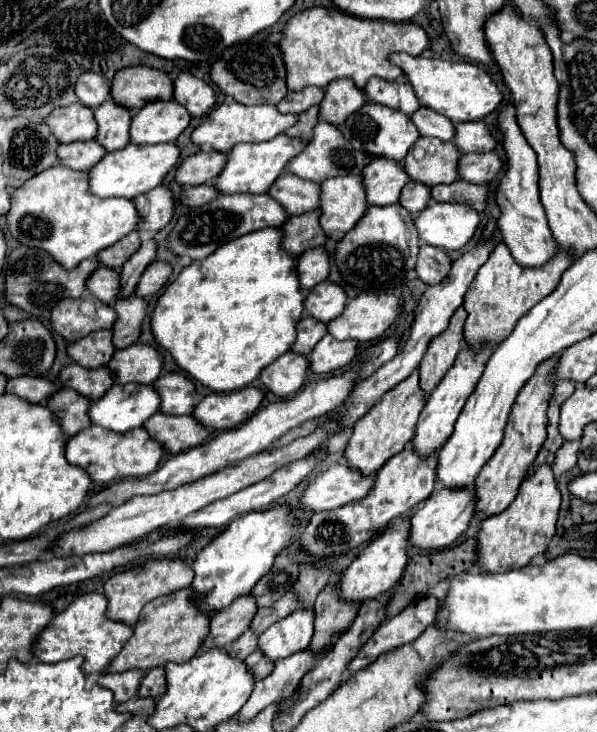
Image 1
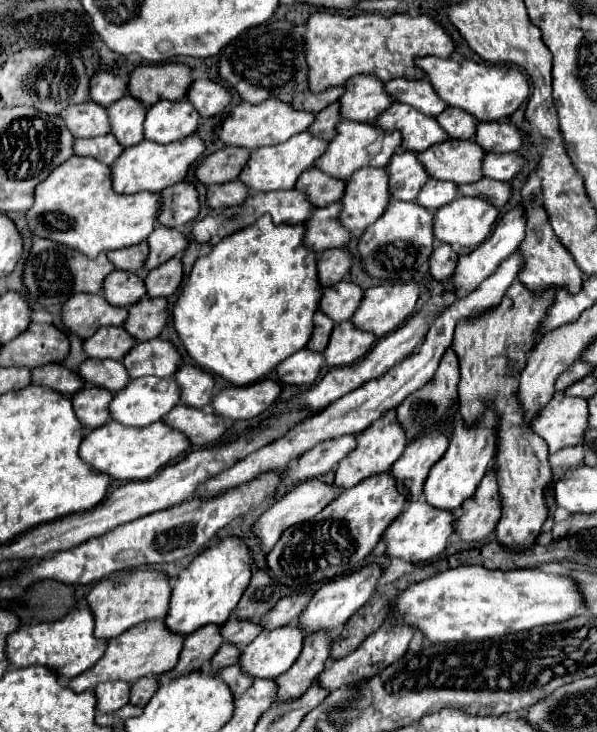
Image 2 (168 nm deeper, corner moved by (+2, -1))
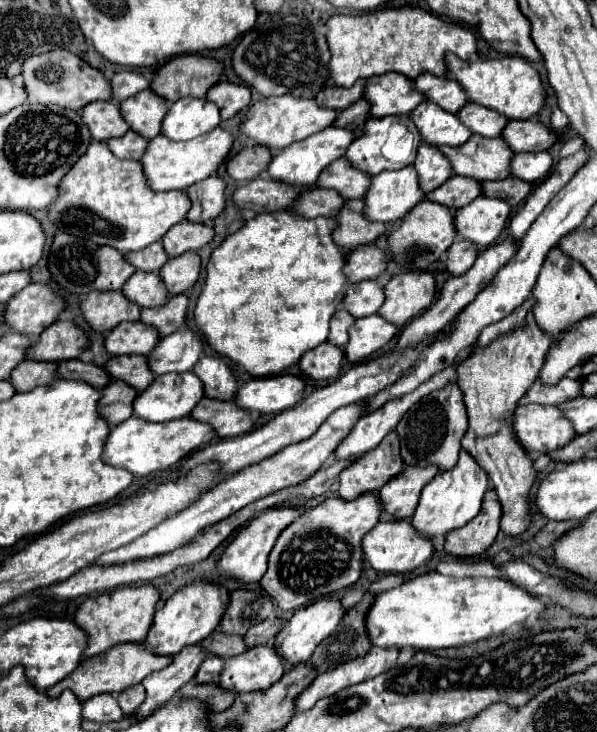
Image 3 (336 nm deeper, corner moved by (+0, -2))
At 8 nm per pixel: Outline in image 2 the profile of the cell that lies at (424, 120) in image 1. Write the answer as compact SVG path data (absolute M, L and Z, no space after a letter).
M448 107L438 115L438 123L452 139L474 139L474 125L478 125L478 119L470 117L464 109Z

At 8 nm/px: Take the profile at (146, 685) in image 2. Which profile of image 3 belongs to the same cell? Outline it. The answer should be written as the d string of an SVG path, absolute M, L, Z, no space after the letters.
M136 684L136 686L120 692L116 698L118 698L120 708L124 710L124 714L126 714L126 716L132 716L134 710L138 710L140 704L146 700L146 690L144 690L142 684Z

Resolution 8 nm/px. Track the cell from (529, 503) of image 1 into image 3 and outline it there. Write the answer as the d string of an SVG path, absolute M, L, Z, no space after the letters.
M530 312L524 326L510 330L508 334L500 334L488 346L476 346L466 362L462 360L456 368L458 384L464 392L464 404L468 412L468 430L462 438L462 448L470 452L492 478L504 514L500 530L506 536L520 536L532 524L528 494L538 472L528 450L518 442L512 420L514 410L518 408L518 400L524 398L532 382L538 378L548 348L548 336L536 326L536 320Z

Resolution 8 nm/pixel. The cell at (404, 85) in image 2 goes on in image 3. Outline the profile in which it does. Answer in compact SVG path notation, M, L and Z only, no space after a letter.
M420 74L414 80L414 88L418 92L422 92L426 96L426 100L436 102L442 110L448 110L452 114L456 114L456 110L460 110L460 106L464 106L468 102L468 98L464 98L464 90L460 90L458 82L454 82L452 78Z

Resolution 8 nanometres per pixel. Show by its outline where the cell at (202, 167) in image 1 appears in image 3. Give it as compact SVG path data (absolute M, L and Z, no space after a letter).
M248 144L226 162L226 174L238 182L254 180L256 176L266 172L270 158L272 154L268 152L266 146Z

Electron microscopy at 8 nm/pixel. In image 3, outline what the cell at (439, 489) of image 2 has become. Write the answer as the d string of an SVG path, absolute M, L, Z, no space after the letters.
M462 450L458 464L452 470L442 470L440 474L436 474L436 478L432 478L432 482L428 482L428 486L424 486L420 506L412 516L412 524L428 538L436 538L438 534L446 534L454 528L460 528L480 512L480 504L486 490L488 490L488 474L466 450Z

